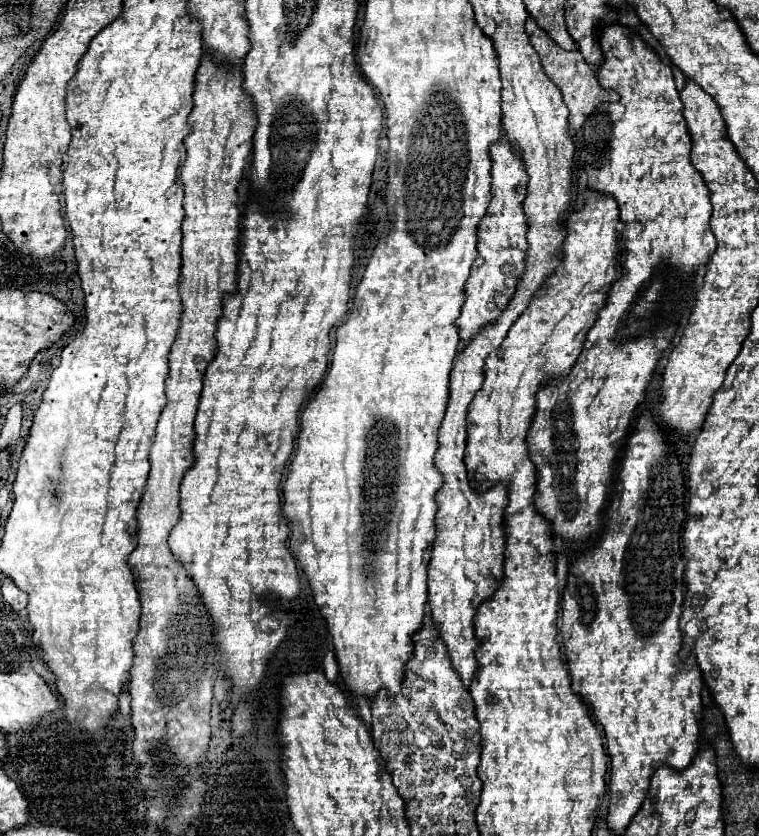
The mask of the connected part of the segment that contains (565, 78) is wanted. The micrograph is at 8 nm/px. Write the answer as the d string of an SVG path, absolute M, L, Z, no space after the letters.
M528 17L528 19L526 19L526 33L528 33L528 37L530 37L532 47L534 47L534 49L538 51L538 55L540 55L540 61L542 61L542 67L544 67L546 75L548 75L548 77L558 85L558 89L562 91L562 99L564 99L566 107L570 109L570 119L568 119L568 123L570 123L572 129L580 129L582 123L586 121L588 113L592 113L596 105L600 105L600 103L604 103L604 101L618 101L618 97L620 97L618 93L614 93L612 89L600 87L600 83L598 83L598 79L596 79L594 67L590 67L590 65L584 61L584 57L580 55L580 51L566 51L566 49L558 47L558 45L548 37L548 33L538 27L538 23L534 21L534 17Z

